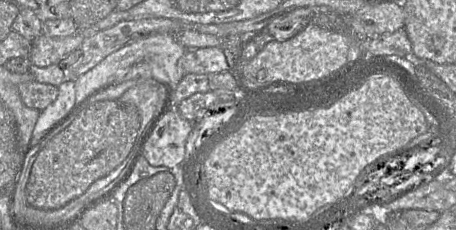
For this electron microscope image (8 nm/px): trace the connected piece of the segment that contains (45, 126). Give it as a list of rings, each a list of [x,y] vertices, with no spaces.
[[[64,81],[58,86],[56,100],[40,111],[31,138],[31,147],[34,148],[48,131],[56,127],[59,122],[75,109],[75,81]]]

